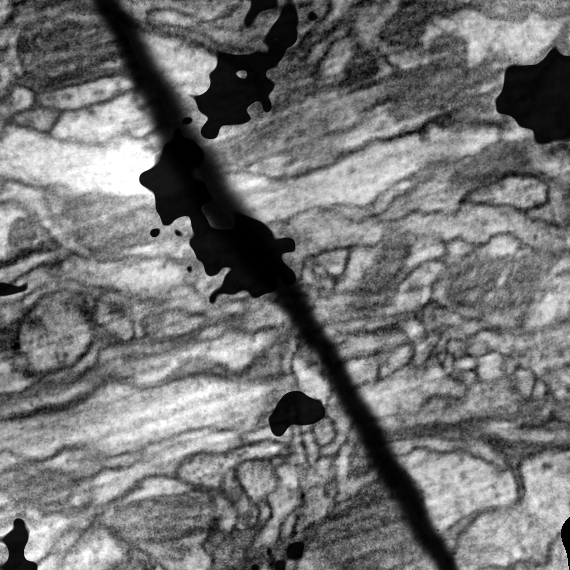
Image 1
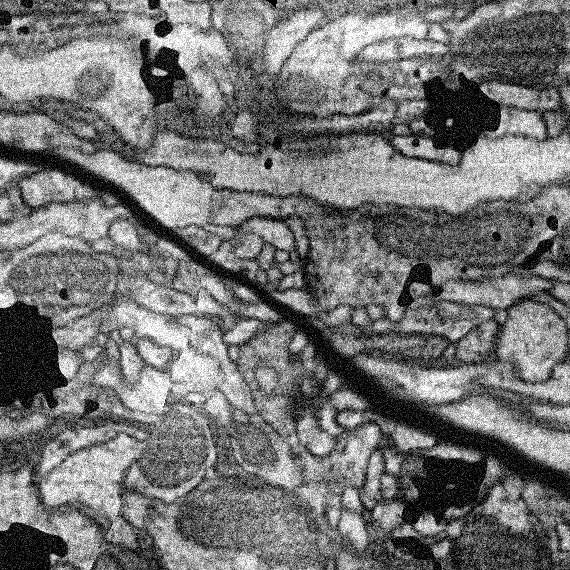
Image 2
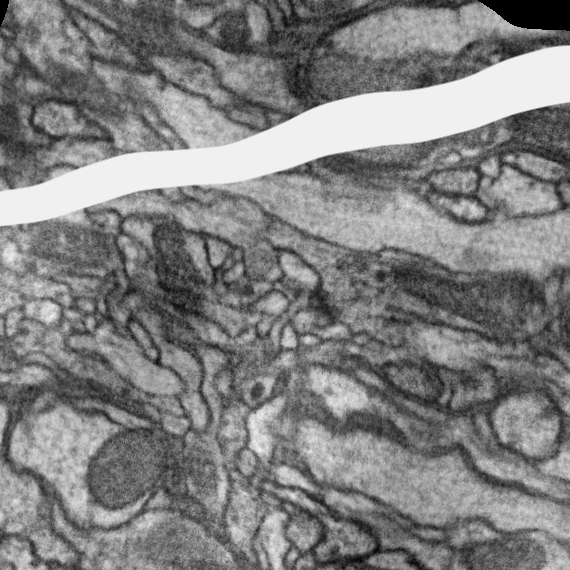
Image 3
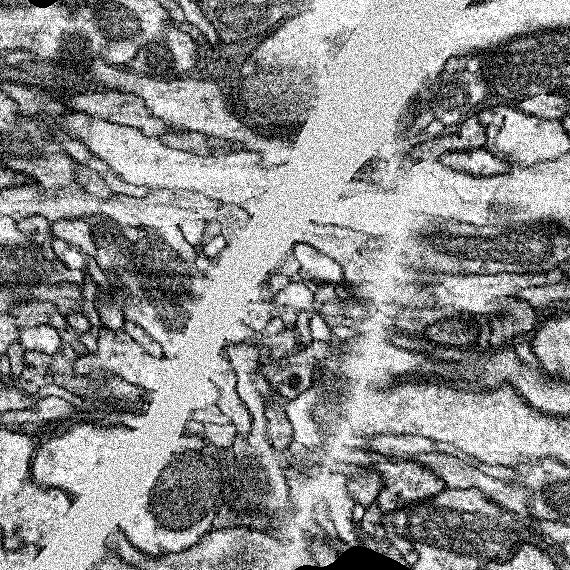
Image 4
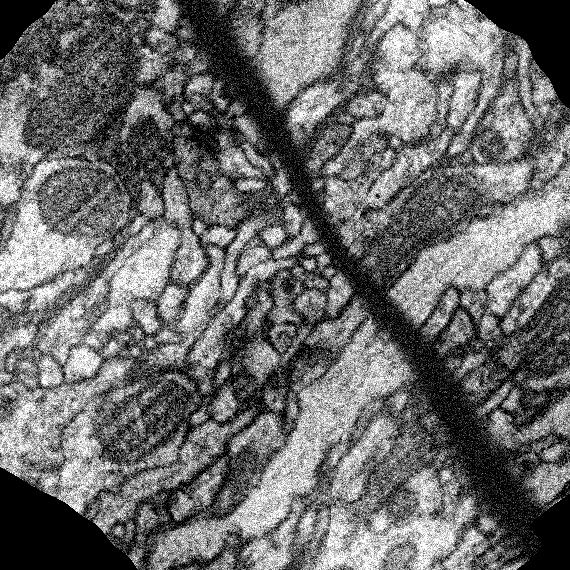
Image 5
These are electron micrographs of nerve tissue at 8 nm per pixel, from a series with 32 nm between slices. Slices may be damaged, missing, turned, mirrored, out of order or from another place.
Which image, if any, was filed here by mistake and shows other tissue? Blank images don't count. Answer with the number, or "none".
none

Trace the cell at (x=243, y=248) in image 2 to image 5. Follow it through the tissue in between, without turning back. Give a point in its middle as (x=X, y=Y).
(x=310, y=303)

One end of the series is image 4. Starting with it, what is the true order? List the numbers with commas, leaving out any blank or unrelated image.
4, 3, 1, 5, 2

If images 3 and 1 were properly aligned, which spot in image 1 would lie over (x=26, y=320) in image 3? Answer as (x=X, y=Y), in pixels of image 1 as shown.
(x=512, y=377)

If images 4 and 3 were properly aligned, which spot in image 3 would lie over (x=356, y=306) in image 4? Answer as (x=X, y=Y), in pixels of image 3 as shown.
(x=324, y=315)

